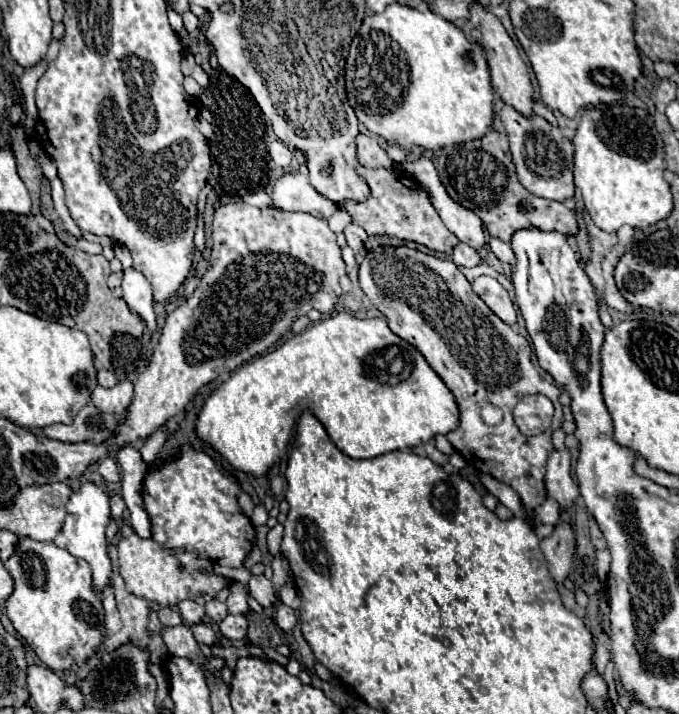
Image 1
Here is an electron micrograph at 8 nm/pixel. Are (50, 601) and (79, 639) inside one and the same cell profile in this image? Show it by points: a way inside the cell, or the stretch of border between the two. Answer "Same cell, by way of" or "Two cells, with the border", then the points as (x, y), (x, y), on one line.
Same cell, by way of (52, 619), (78, 640)

